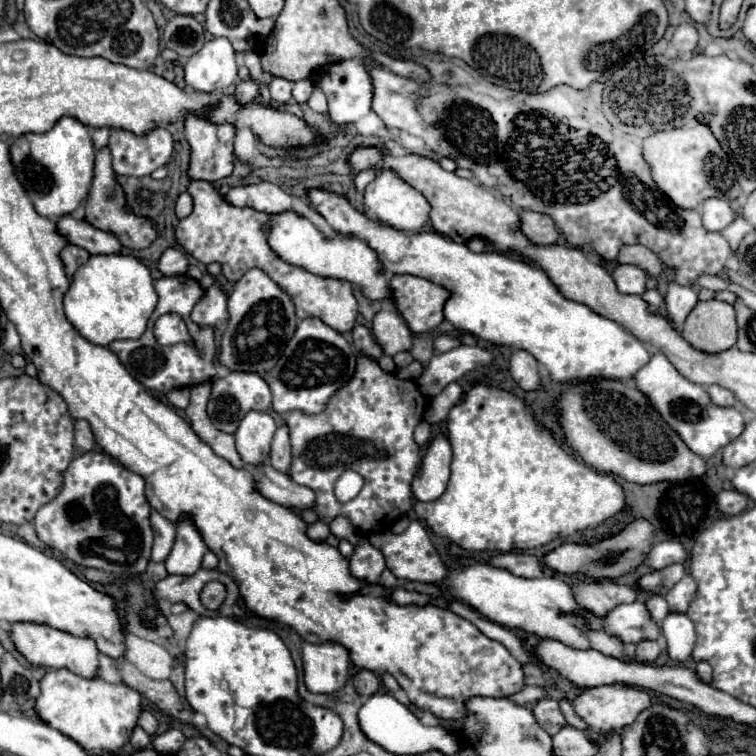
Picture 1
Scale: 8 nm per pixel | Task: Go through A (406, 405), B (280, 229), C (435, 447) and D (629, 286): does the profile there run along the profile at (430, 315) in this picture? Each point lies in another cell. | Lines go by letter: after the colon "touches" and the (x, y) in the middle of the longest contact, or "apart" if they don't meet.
A: apart
B: touches (389, 287)
C: apart
D: apart

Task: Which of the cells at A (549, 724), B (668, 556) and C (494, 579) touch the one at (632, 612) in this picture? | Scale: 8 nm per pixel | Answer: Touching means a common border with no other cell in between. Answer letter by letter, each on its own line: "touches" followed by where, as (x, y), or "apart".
A: apart
B: apart
C: touches (606, 631)

